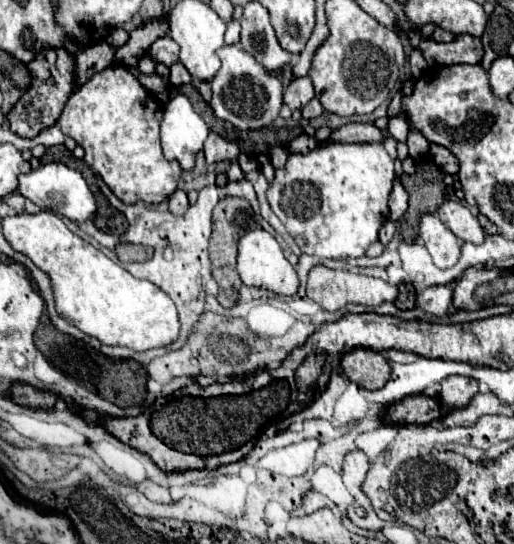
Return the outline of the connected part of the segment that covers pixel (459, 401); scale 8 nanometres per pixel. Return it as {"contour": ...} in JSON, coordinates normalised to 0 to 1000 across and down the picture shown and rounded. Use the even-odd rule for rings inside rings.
{"contour":[[[872,691],[868,699],[856,702],[856,721],[848,724],[852,739],[864,750],[891,754],[907,750],[914,735],[930,724],[930,702],[914,699],[907,691]]]}

